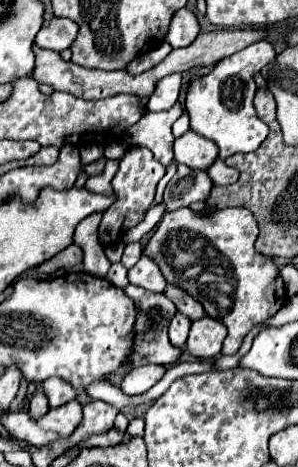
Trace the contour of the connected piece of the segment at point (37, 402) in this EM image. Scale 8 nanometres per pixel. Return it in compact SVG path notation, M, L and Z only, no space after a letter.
M37 392L37 394L31 398L31 402L29 402L29 416L31 416L33 420L39 420L43 414L47 414L47 410L49 410L49 406L47 406L45 394L43 394L43 392Z

